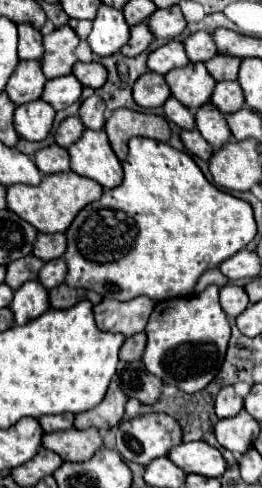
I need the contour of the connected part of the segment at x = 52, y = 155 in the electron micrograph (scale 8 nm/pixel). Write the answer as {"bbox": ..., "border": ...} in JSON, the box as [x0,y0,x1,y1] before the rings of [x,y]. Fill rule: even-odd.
{"bbox":[35,144,69,174],"border":[[[57,144],[41,148],[35,152],[35,164],[43,174],[53,174],[53,172],[67,172],[69,166],[69,152]]]}

